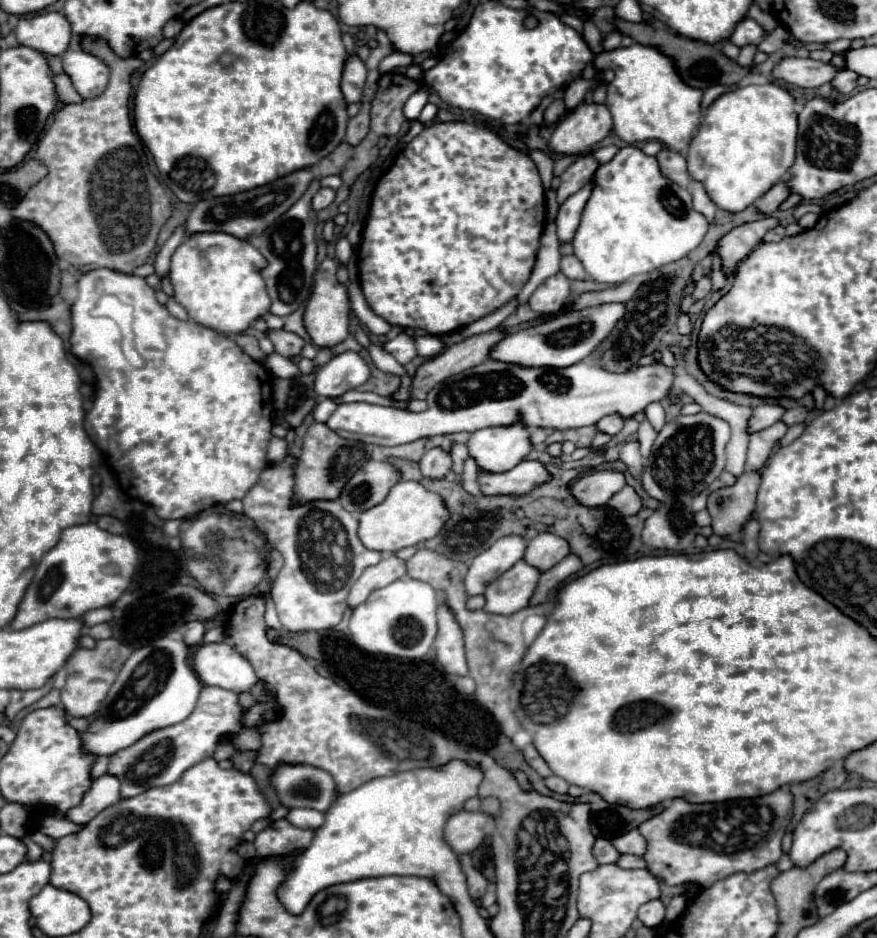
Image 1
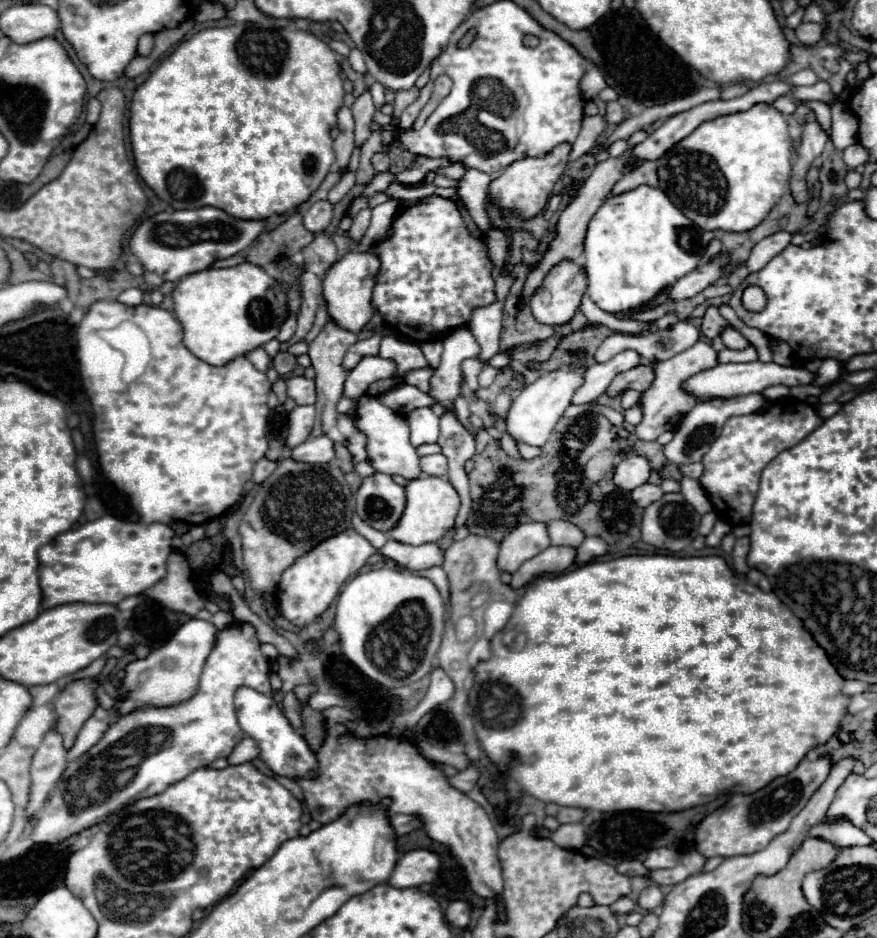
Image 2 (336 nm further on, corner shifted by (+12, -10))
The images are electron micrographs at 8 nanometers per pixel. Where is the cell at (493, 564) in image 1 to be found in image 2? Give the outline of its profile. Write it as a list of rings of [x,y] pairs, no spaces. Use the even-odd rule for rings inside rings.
[[[528,522],[514,528],[502,542],[498,550],[498,570],[514,574],[522,562],[540,554],[550,546],[546,524]]]

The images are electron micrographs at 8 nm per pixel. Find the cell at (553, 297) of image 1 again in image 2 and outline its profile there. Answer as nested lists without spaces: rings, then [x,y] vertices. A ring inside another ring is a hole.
[[[564,262],[552,268],[552,272],[546,276],[544,284],[530,300],[530,310],[538,322],[558,326],[574,316],[584,292],[584,268],[572,262]]]

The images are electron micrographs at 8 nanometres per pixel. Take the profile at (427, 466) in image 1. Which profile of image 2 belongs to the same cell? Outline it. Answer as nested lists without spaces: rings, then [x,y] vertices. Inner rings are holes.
[[[432,454],[432,456],[424,456],[420,458],[420,468],[424,474],[430,474],[430,476],[444,476],[446,474],[446,458],[444,454]]]

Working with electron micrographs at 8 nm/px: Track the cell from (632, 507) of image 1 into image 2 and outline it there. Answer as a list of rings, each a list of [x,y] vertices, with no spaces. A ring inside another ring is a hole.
[[[642,484],[642,486],[638,486],[638,488],[634,488],[634,490],[630,492],[630,498],[632,498],[638,506],[646,508],[648,504],[660,500],[662,494],[664,494],[664,492],[660,490],[660,486],[656,486],[656,484]]]

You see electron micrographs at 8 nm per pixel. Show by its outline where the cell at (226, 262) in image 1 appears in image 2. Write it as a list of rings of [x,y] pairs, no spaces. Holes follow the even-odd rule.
[[[250,262],[232,268],[208,268],[182,278],[172,290],[172,302],[184,328],[184,346],[212,366],[224,366],[228,360],[276,338],[288,316],[280,284]]]

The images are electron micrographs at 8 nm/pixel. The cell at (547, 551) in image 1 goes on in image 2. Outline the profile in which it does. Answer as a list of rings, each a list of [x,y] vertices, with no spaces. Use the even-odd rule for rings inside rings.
[[[552,520],[548,524],[548,536],[552,546],[570,546],[570,548],[578,548],[580,542],[586,538],[574,524],[564,520]]]

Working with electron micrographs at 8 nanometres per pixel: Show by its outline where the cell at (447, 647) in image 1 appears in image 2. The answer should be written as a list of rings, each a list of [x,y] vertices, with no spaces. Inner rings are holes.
[[[434,566],[434,568],[428,568],[428,570],[420,572],[420,576],[432,580],[432,584],[438,588],[440,596],[442,596],[444,602],[448,604],[448,600],[450,600],[450,584],[448,584],[448,576],[446,576],[446,572],[444,572],[440,566]]]

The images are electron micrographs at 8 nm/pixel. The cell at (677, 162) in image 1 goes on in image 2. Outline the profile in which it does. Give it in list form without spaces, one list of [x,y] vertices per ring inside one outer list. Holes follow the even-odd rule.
[[[646,162],[642,166],[638,166],[636,170],[628,172],[628,176],[620,178],[612,190],[612,194],[620,194],[638,186],[658,186],[658,176],[656,176],[656,164],[654,162]]]

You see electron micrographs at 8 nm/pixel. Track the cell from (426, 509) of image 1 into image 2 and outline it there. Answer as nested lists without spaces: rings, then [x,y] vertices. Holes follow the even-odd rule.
[[[422,476],[420,480],[410,480],[406,484],[406,508],[400,520],[388,532],[388,536],[396,542],[412,544],[412,546],[436,542],[454,526],[458,506],[460,506],[460,498],[448,480],[436,476]]]

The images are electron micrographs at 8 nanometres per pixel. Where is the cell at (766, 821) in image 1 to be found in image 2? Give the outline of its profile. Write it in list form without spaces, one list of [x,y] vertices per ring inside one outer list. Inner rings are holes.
[[[818,758],[814,762],[802,760],[796,770],[788,776],[772,780],[766,788],[758,790],[756,794],[734,794],[730,800],[708,814],[700,824],[694,828],[694,848],[704,858],[714,856],[740,856],[740,854],[754,854],[762,850],[774,836],[782,834],[792,818],[806,806],[810,796],[818,790],[818,786],[826,780],[832,764],[828,758]]]

